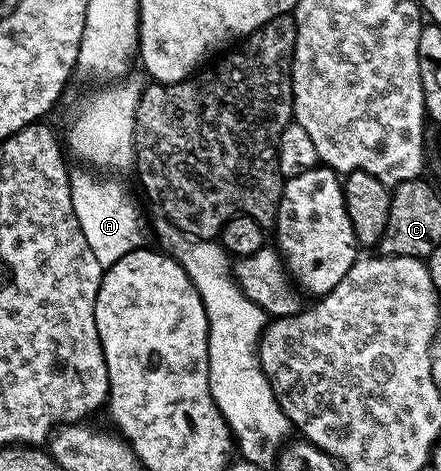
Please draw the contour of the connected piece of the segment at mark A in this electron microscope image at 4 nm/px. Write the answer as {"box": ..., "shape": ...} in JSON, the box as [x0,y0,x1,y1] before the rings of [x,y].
{"box":[70,170,145,269],"shape":[[[73,170],[70,175],[74,217],[78,217],[82,237],[86,237],[86,245],[90,245],[94,257],[98,257],[98,265],[107,269],[114,265],[114,261],[126,257],[126,253],[141,250],[145,246],[144,219],[122,184],[112,179],[99,179],[96,176],[99,174],[84,171]]]}

